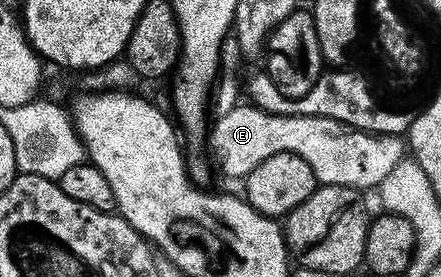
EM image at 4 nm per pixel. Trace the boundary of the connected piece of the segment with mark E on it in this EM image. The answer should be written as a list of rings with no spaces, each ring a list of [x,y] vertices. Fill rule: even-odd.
[[[253,105],[246,107],[231,106],[221,112],[222,116],[218,120],[213,120],[212,126],[208,131],[208,144],[210,151],[214,154],[214,163],[226,175],[241,180],[260,161],[266,161],[281,151],[296,153],[296,157],[304,157],[308,165],[312,165],[312,173],[322,185],[344,185],[345,187],[357,187],[359,189],[376,189],[392,173],[398,162],[404,157],[404,143],[394,135],[370,135],[369,130],[356,131],[347,129],[334,119],[328,117],[308,117],[307,115],[277,115],[261,111]]]

